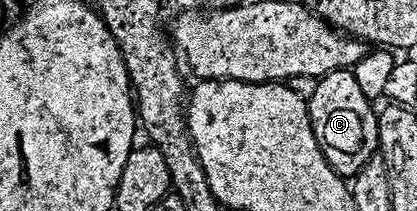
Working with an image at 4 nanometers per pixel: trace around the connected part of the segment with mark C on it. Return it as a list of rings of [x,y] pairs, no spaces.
[[[350,69],[333,70],[324,77],[318,79],[317,88],[313,96],[306,103],[309,112],[309,119],[312,124],[312,132],[316,142],[320,144],[328,164],[338,175],[344,178],[356,177],[358,171],[362,169],[372,159],[378,151],[378,124],[377,114],[372,110],[372,101],[363,95],[363,90],[359,82]]]

